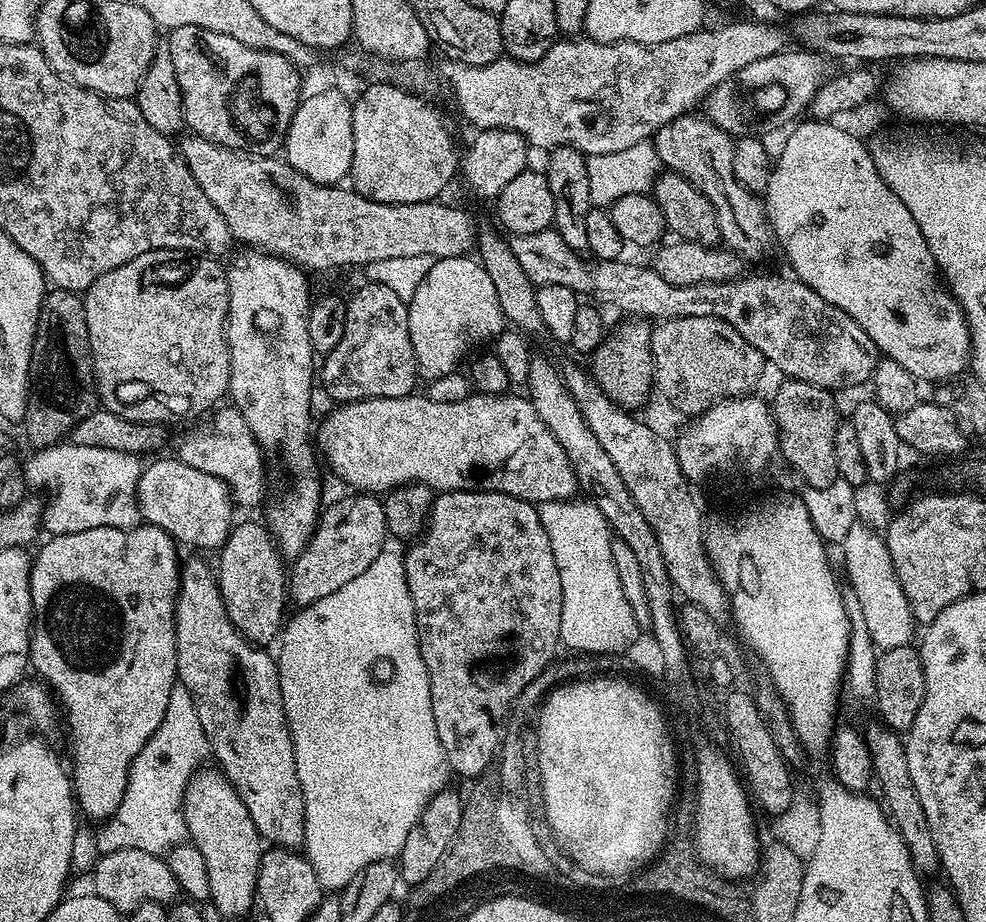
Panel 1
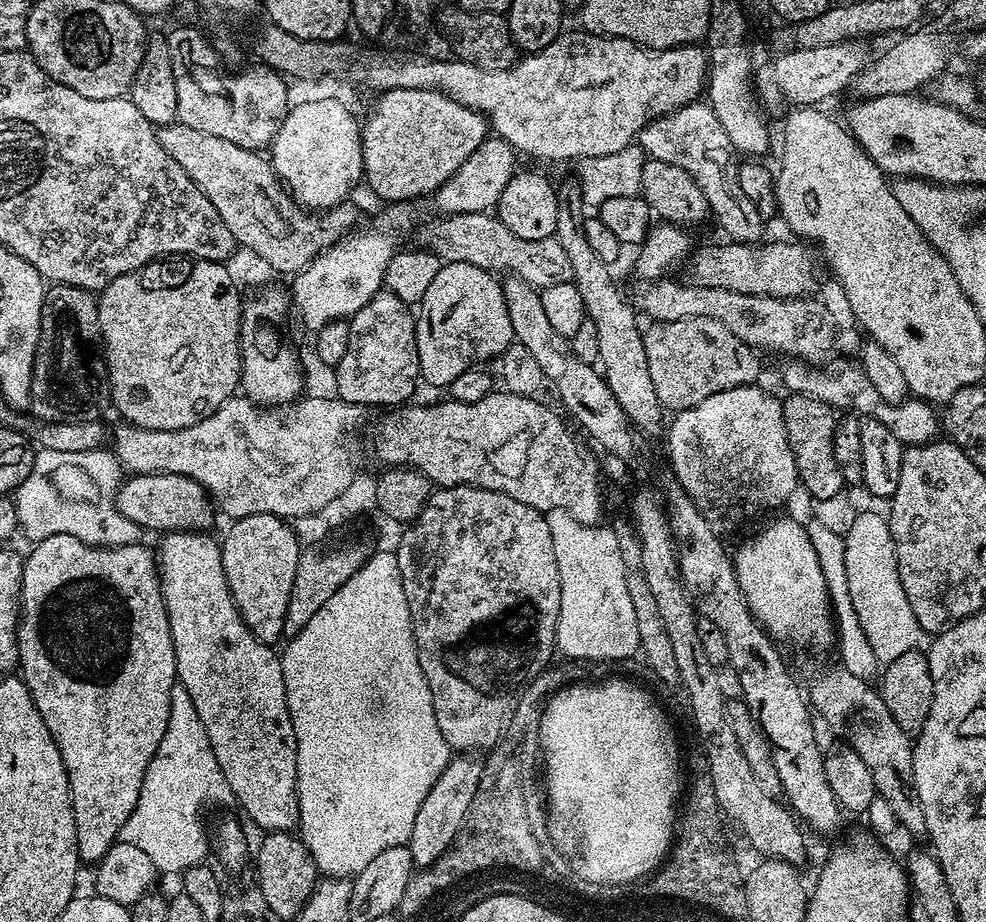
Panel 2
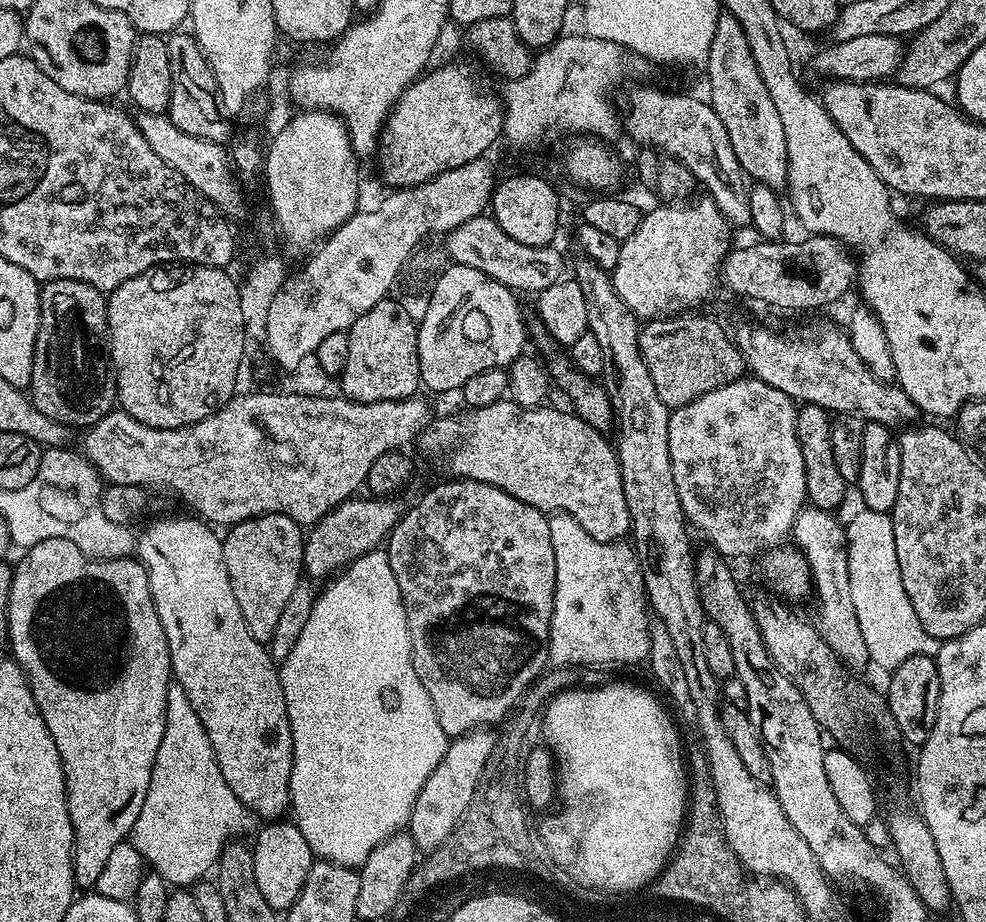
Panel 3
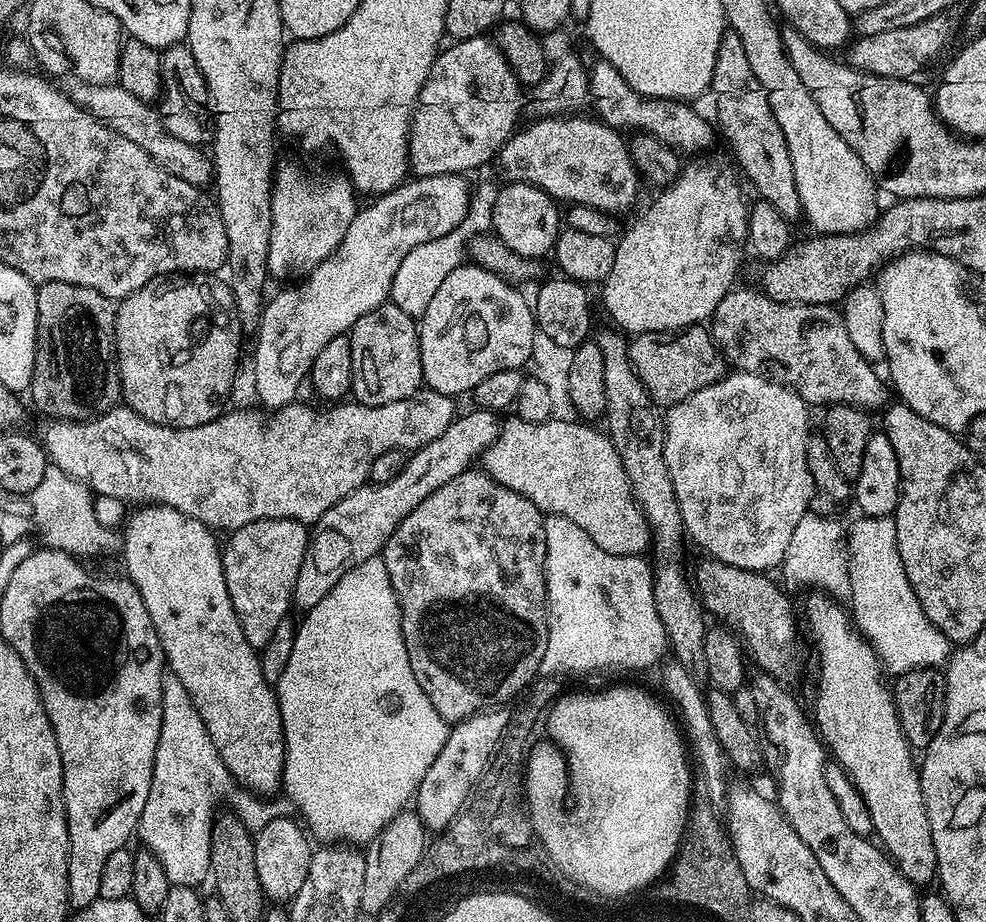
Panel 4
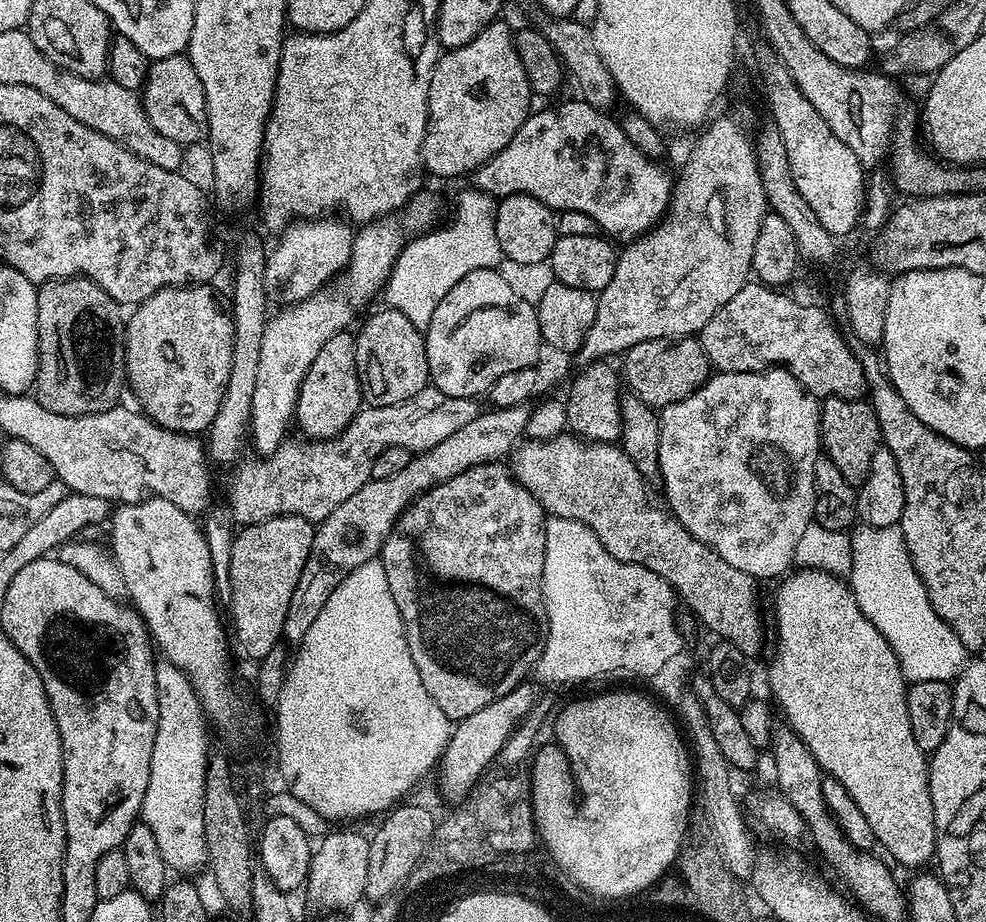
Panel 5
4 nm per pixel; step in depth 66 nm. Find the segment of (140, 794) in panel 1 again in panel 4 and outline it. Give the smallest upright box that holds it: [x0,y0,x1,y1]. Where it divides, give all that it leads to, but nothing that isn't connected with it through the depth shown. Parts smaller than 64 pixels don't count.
[138,675,294,886]

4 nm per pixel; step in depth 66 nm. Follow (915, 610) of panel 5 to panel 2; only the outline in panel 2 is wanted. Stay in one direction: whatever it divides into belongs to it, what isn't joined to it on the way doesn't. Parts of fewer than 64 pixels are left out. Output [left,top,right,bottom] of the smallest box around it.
[844,511,928,664]

